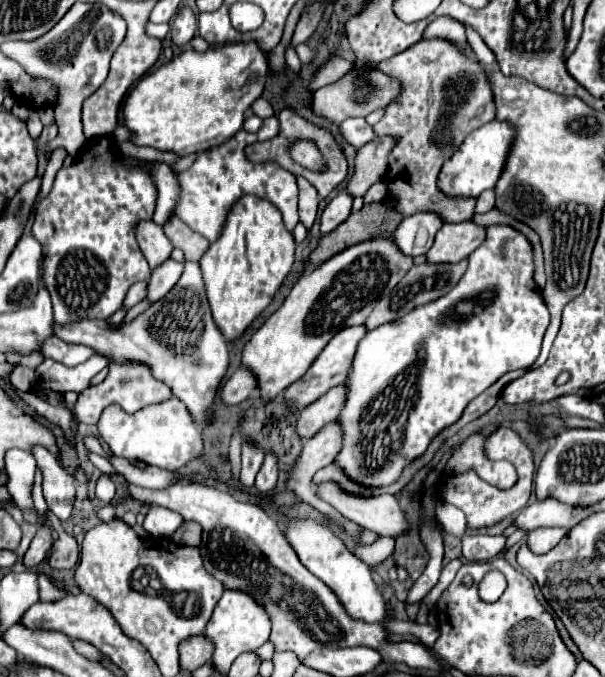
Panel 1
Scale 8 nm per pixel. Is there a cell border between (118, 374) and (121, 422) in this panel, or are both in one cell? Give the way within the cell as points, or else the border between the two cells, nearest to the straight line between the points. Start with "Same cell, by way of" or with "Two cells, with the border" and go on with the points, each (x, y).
Two cells, with the border (97, 426), (103, 411), (111, 405), (118, 405), (124, 412), (133, 414), (151, 405), (163, 404), (163, 401), (168, 401), (172, 396)

